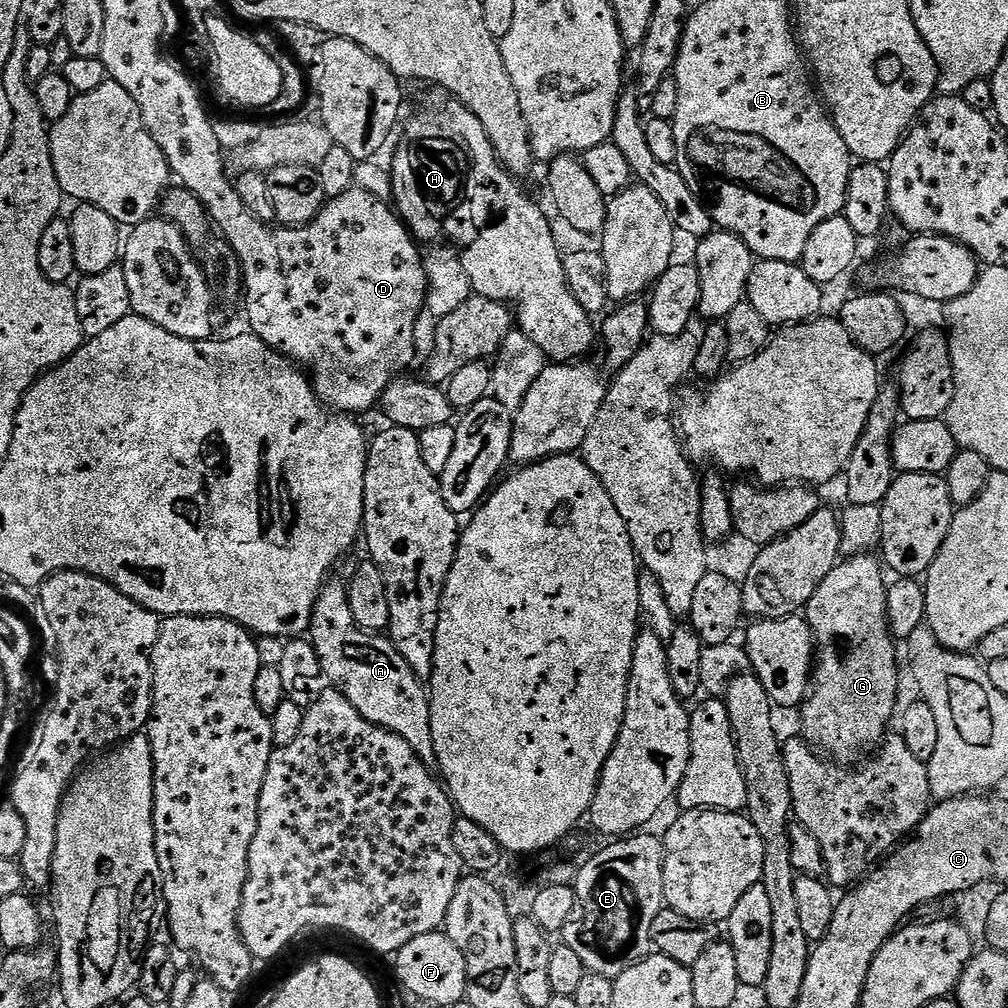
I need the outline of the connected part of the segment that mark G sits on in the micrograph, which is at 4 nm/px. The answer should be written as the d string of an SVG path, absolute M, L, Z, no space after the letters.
M852 554L841 559L836 568L826 574L822 586L814 590L814 598L810 598L806 609L806 619L812 628L812 639L816 641L816 654L810 695L805 699L799 713L800 720L804 723L802 736L821 753L840 762L844 762L847 756L856 755L867 744L879 745L889 735L888 723L891 720L893 723L898 712L898 644L892 635L892 626L888 623L888 584L880 573L881 561L877 557L876 560L872 554Z

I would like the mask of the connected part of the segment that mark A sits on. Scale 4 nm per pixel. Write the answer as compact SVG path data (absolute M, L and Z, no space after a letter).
M329 582L320 591L320 597L316 599L316 605L312 611L310 641L321 660L323 679L328 684L332 683L329 685L335 686L354 705L358 714L362 714L362 718L374 722L380 728L398 734L398 738L410 742L414 754L418 754L422 763L429 766L436 764L434 734L430 730L432 702L425 681L416 677L414 670L410 670L406 658L402 658L402 654L398 654L398 650L387 635L379 632L367 632L362 626L358 626L358 622L354 622L354 614L350 611L350 602L348 601L348 590L343 583Z

